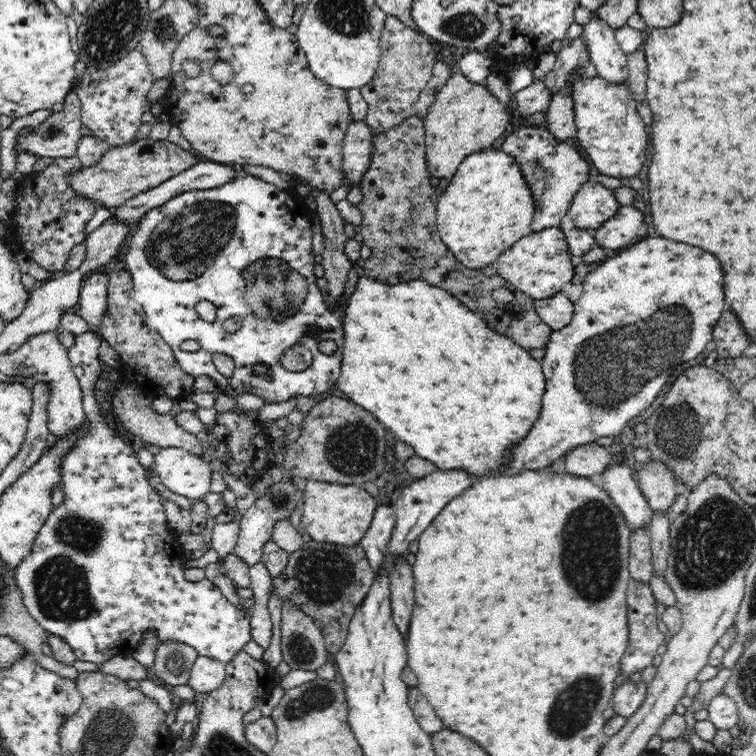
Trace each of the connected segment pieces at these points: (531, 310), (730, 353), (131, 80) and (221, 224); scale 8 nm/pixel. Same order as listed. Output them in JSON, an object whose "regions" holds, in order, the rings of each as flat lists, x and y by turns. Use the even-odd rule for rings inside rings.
{"regions":[[[416,115,408,118,408,121,397,128,386,131,385,134,374,135,374,138,372,138,368,170,362,174,358,184,362,192,362,198,357,203,357,208,362,215,360,232,364,244,372,249,371,255,363,266,364,274,392,284,406,280,411,281,412,278,422,278,422,280,426,280,434,286,440,286,440,288,448,290,450,294,454,294,454,297,462,300,470,310,482,316,494,330,498,330,500,334,511,338,526,350,544,348,549,341,552,330,544,324,544,321,535,311,533,298,506,282,491,265,482,268,470,268,462,264,439,236,434,225,437,196,434,191,435,187,430,183,432,177,425,159,426,149,425,126],[496,288,508,288,514,294,512,303,498,304,494,299]],[[724,312,720,322,714,326,714,336,716,340,716,350,723,357,741,357,746,348,753,344,748,331,740,324,738,316,734,312]],[[138,48,131,50,106,69,87,67,81,79,75,82,75,91,81,105,81,124,90,129,107,147,123,146,136,140,137,131,144,131,140,120,148,106,148,92,152,88,152,73]],[[236,167,236,178,232,182,226,182,222,186,212,188,212,190,192,190,182,194,176,195,174,198,168,200,159,206,147,212,138,222,137,231,131,236,130,243,127,245,128,251,125,256,125,268,133,280,134,291,136,292,136,300,142,304,146,316,148,317,147,324,156,331,157,336,162,336,166,344,173,350,173,354,177,358,178,364,181,369,190,376,195,378,210,378,212,381,212,387,217,391,226,394,229,397,237,398,243,394,253,394,257,397,263,398,268,404,280,404,280,402,288,402,290,398,300,397,318,397,330,391,333,386,337,387,337,380,341,372,342,352,344,352,344,331,343,323,338,321,334,317,330,310,325,306,325,298,320,293,320,288,316,285,317,278,314,276,312,268,314,264,319,260,314,254,312,248,312,240,314,236,314,230,312,229,312,215,307,210,303,202,302,192,295,193,293,191,287,191,286,189,280,189,272,184,268,184,260,178,248,174,246,171,242,171],[200,300,210,300,216,305,217,317,215,321,208,322,200,319,196,313,194,306,200,302],[231,316,241,316,243,323,241,328,234,333,227,333,223,330,224,321],[185,340,196,340,200,344,201,349,195,353,184,352,180,349,180,344],[322,340,334,340,338,345,337,351,333,355,324,355,318,351,318,344],[294,344,303,344,308,347,313,354,313,361,310,366,304,371,290,371,284,368,280,363,280,356,288,346,294,346],[213,354,225,354,229,356,234,363,232,376,226,378,222,376,218,370,216,370],[258,364,264,364,267,368,267,373,258,374,254,370,254,366]]]}

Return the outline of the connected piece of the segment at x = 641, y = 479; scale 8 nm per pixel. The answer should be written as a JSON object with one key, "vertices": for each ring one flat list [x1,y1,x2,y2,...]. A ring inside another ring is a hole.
{"vertices":[[652,459,638,470,638,482,654,511,668,511,678,494,676,475,664,461]]}

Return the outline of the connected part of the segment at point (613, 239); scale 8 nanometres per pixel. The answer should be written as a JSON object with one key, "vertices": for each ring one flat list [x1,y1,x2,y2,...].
{"vertices":[[621,206,618,214,593,230,594,241,602,249,619,250,634,245,644,224,644,216,633,206]]}

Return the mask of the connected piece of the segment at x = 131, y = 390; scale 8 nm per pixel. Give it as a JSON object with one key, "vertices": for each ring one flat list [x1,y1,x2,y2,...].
{"vertices":[[125,382,120,388,121,390,116,393,113,398,113,407,125,426,127,426,131,432,140,436,142,442,150,443,152,446,157,444,161,447,176,447,183,448,196,456,202,456,205,450,205,444,198,439,198,436,194,433,186,432,186,430,180,428,175,421,175,414,180,411,194,411,198,408,197,404,191,399,189,395,174,400,173,407,167,414,159,414,152,410,150,404,152,404,152,398,144,396,138,391,138,386,134,386,132,383]]}

